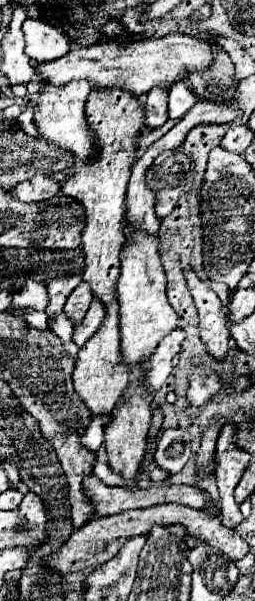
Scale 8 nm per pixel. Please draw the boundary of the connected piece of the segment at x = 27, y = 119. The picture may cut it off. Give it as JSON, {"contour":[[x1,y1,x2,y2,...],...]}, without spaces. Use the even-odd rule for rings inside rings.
{"contour":[[27,108,17,120,19,120,19,126,27,132,27,134,31,134,31,136,37,136,37,132,35,132,35,128,33,128,33,108]]}

